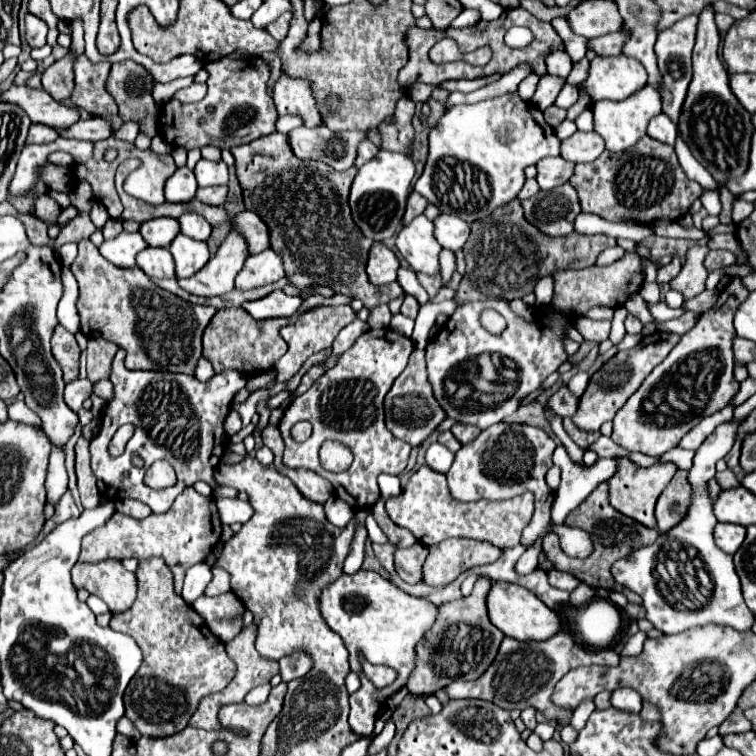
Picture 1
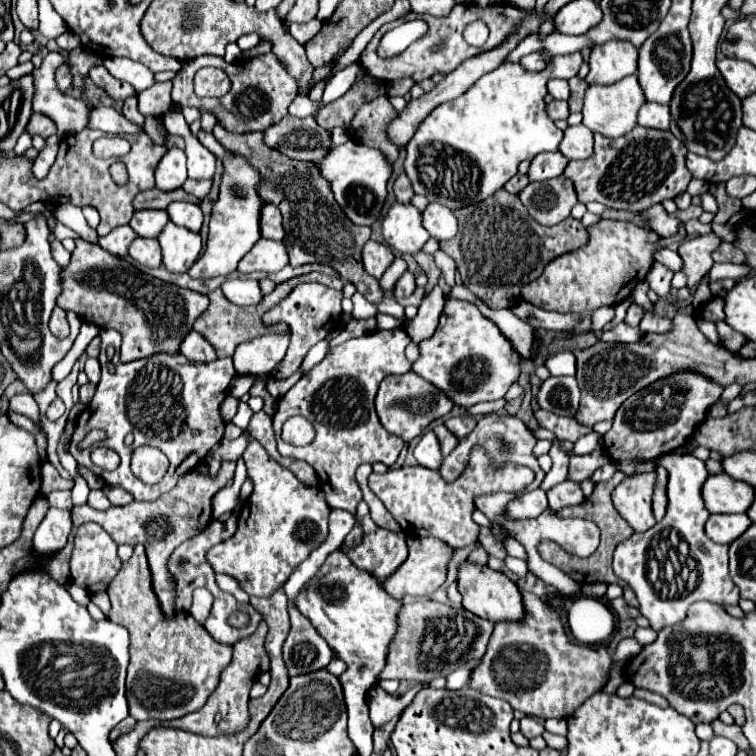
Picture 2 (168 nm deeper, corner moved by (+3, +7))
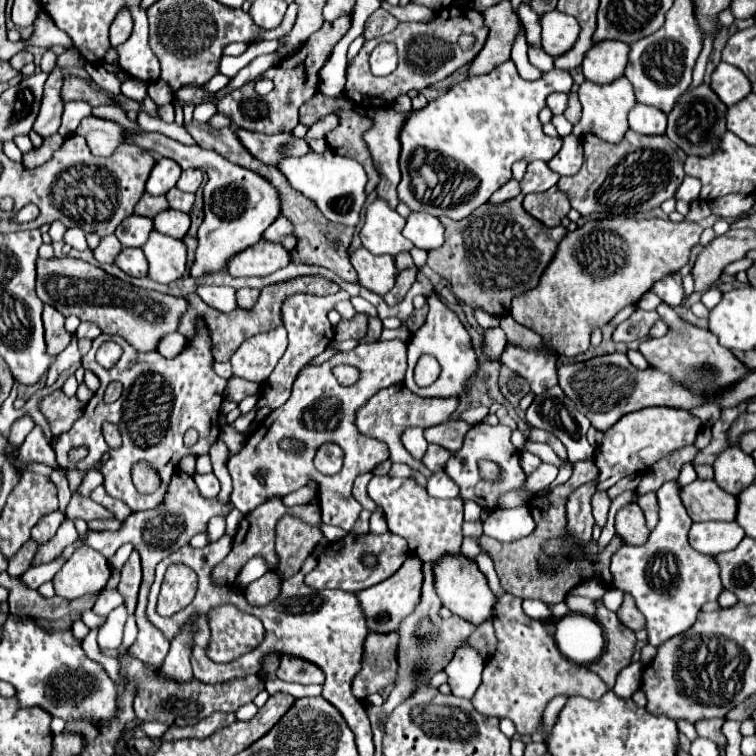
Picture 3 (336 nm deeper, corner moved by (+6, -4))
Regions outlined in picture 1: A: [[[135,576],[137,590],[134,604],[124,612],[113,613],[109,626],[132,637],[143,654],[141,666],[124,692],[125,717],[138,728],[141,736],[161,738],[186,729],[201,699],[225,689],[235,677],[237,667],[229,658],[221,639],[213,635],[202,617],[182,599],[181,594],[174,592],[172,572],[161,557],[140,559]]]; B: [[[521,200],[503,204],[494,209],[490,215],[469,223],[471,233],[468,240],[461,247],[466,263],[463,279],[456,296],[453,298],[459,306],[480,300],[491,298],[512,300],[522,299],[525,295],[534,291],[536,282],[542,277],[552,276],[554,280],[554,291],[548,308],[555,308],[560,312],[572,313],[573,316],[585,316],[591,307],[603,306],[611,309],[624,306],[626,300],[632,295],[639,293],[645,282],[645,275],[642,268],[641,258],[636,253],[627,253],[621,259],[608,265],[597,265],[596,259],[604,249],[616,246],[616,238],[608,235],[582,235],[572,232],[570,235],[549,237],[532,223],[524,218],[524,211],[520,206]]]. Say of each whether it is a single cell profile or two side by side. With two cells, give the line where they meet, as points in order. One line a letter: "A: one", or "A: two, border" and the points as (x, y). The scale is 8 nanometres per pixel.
A: one
B: two, border (594, 264), (583, 268), (558, 269), (550, 275)

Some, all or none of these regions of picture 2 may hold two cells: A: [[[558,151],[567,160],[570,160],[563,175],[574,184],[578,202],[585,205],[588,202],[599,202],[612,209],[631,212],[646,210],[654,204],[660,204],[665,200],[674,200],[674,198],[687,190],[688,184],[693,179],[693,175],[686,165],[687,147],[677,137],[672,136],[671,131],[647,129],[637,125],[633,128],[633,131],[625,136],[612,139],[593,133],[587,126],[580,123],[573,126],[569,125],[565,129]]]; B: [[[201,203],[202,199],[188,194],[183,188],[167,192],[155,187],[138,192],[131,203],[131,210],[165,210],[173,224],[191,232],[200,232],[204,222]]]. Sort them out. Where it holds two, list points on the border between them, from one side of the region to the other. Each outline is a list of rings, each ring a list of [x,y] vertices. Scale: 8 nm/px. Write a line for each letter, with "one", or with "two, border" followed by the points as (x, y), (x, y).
A: two, border (594, 133), (592, 154), (585, 158), (572, 159), (570, 161)
B: two, border (199, 205), (184, 200), (175, 200), (166, 208), (166, 211)

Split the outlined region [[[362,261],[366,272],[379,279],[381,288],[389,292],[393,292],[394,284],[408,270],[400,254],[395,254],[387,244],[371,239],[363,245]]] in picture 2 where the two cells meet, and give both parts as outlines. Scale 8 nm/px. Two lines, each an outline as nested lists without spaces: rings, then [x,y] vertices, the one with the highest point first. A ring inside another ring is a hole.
[[[369,239],[364,243],[362,251],[363,267],[366,272],[380,279],[385,270],[393,263],[396,254],[385,243]]]
[[[396,254],[396,258],[394,258],[393,263],[385,270],[381,278],[379,279],[379,285],[383,290],[389,290],[389,292],[393,292],[395,289],[394,284],[399,281],[402,274],[405,273],[408,269],[407,262],[402,258],[400,254]]]

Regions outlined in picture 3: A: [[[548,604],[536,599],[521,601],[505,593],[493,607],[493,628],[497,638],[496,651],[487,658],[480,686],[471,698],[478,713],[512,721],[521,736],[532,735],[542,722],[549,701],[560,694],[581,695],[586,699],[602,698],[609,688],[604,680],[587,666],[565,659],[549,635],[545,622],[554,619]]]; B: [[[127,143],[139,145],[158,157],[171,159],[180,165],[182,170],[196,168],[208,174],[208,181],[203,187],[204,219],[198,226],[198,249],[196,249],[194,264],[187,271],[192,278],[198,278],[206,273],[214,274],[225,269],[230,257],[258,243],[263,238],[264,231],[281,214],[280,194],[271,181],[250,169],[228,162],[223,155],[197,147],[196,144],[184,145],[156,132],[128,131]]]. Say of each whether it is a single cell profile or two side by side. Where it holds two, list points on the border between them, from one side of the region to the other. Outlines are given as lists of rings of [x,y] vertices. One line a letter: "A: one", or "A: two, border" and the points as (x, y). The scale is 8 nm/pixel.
A: two, border (522, 601), (520, 605), (527, 616), (544, 622)
B: one

